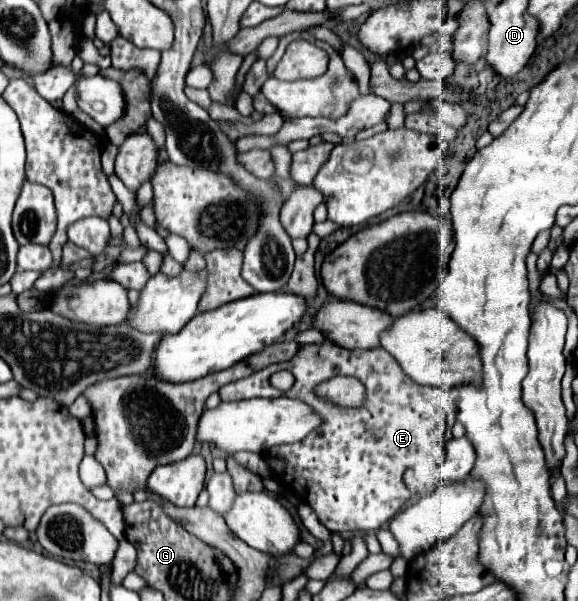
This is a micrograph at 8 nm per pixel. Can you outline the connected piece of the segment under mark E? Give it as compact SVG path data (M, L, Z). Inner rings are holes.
M305 344L301 348L301 354L297 354L289 362L279 362L273 366L267 366L259 372L253 372L251 376L229 382L219 390L219 396L223 402L229 400L243 400L243 398L297 398L307 402L315 412L323 416L323 424L311 432L303 442L287 444L271 448L263 454L263 458L269 462L275 476L293 488L297 496L307 502L313 512L317 514L319 522L329 528L331 532L375 532L379 530L387 520L391 520L397 510L409 500L409 490L403 484L403 472L413 466L419 458L427 456L435 444L439 444L445 438L445 410L439 406L443 404L443 392L435 386L421 386L415 384L397 364L397 360L385 350L385 348L373 348L373 350L347 350L337 344ZM277 370L289 370L295 376L295 384L291 390L281 392L275 390L269 384L269 376ZM333 376L355 376L359 378L367 388L367 400L363 408L345 408L337 404L329 404L329 400L323 400L317 396L317 386L321 382L331 380Z

